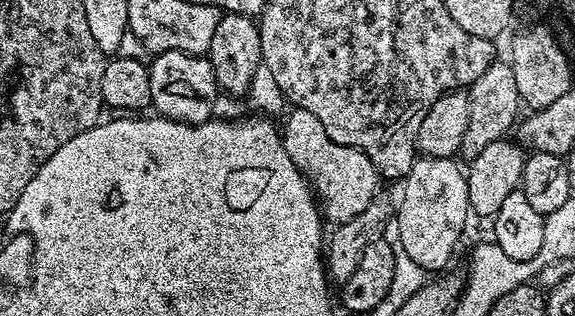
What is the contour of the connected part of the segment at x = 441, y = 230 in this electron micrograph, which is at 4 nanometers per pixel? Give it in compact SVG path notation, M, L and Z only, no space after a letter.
M419 156L404 179L402 198L396 205L400 243L415 263L427 271L442 269L454 257L454 248L466 229L466 216L471 216L468 183L463 166L449 157Z

